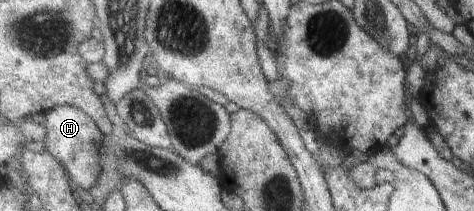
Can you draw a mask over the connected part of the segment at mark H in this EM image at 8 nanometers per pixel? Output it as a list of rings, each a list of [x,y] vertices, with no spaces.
[[[58,106],[45,114],[45,127],[47,136],[44,141],[46,149],[63,164],[70,179],[77,183],[81,189],[90,193],[91,189],[98,185],[103,171],[99,146],[105,140],[106,135],[99,125],[83,109],[76,106]]]

